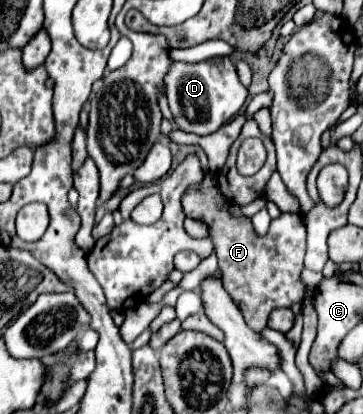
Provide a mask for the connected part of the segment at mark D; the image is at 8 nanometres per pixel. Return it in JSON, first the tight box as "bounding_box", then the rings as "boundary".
{"bounding_box":[168,58,248,136],"boundary":[[[214,58],[198,64],[176,62],[176,66],[172,66],[172,74],[168,74],[168,104],[176,126],[184,132],[200,136],[216,132],[238,114],[246,98],[248,90],[240,84],[230,58]]]}

